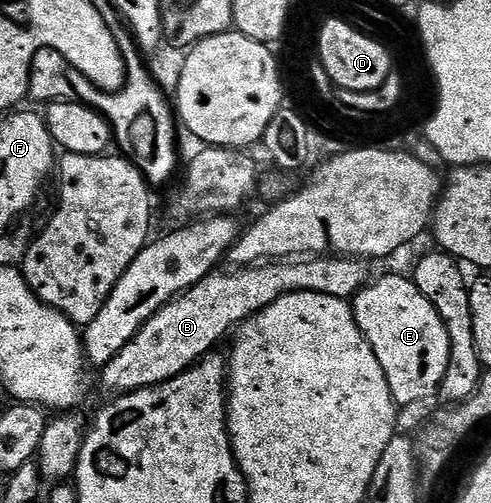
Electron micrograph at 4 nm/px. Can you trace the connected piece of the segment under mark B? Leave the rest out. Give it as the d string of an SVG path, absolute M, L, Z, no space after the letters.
M318 255L313 259L302 259L297 263L263 263L257 267L242 267L237 271L230 271L234 273L222 273L223 271L215 271L210 273L204 280L200 283L196 283L190 290L186 293L181 293L178 297L174 298L166 304L165 307L152 319L144 325L137 335L132 338L128 344L124 347L124 351L120 351L120 355L116 355L110 360L107 365L101 366L100 373L102 373L102 385L104 388L110 392L110 395L125 395L127 393L135 393L137 389L147 389L153 385L163 385L166 381L170 381L174 377L178 377L184 372L184 370L190 368L191 365L197 365L203 357L207 356L211 352L210 349L230 328L233 330L235 327L241 326L249 317L253 317L255 313L258 313L264 307L268 307L276 299L280 299L285 293L301 293L302 291L312 291L313 293L323 293L324 295L332 295L333 297L345 297L347 299L353 298L354 294L358 292L359 289L363 288L367 284L368 278L366 278L366 269L361 260L351 259L348 257L335 257L333 255Z

